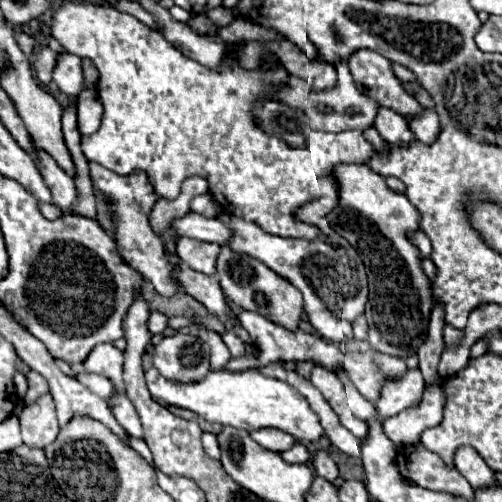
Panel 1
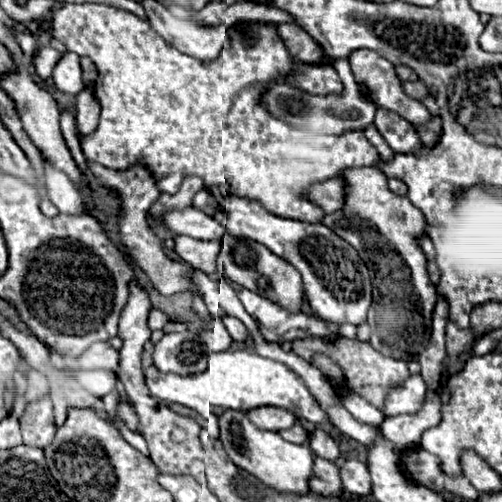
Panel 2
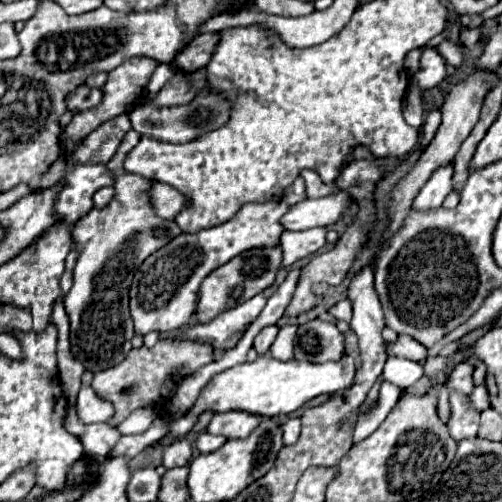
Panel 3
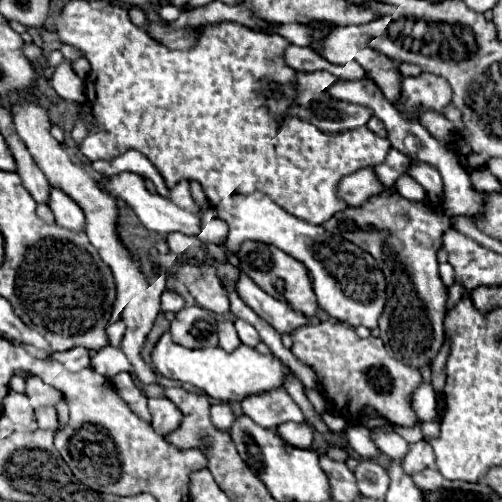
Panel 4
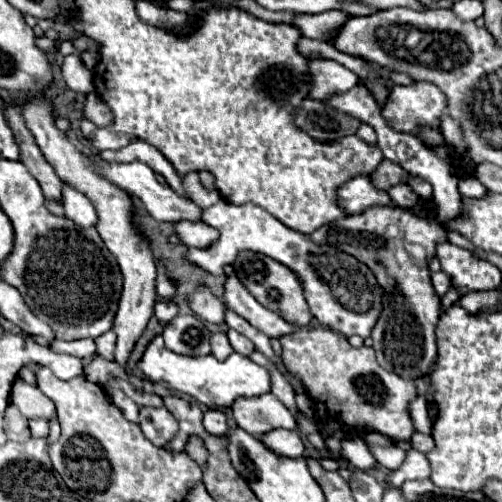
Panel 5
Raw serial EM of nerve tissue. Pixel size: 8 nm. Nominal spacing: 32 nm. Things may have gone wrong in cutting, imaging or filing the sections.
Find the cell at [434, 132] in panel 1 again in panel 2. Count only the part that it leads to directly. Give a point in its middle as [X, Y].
[431, 134]

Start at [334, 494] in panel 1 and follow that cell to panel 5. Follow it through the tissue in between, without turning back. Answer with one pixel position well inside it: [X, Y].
[338, 494]

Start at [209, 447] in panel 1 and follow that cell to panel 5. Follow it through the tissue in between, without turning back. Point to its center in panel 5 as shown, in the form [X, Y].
[215, 421]

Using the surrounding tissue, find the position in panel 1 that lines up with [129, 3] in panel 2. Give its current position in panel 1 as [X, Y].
[131, 5]

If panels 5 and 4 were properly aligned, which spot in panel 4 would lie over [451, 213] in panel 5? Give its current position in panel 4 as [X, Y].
[459, 204]

